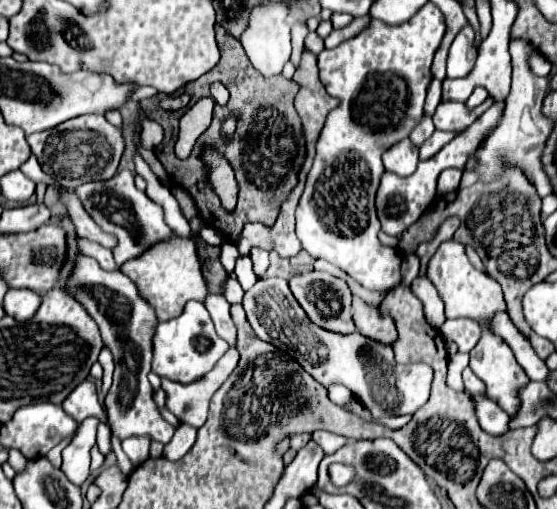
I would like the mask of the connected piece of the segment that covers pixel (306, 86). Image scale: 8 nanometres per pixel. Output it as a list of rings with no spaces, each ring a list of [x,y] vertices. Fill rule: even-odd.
[[[303,49],[301,63],[293,79],[301,85],[295,97],[295,109],[303,121],[303,135],[307,139],[307,157],[309,157],[309,163],[313,163],[315,139],[325,123],[327,113],[339,105],[339,99],[331,97],[321,85],[315,55],[309,49]]]

